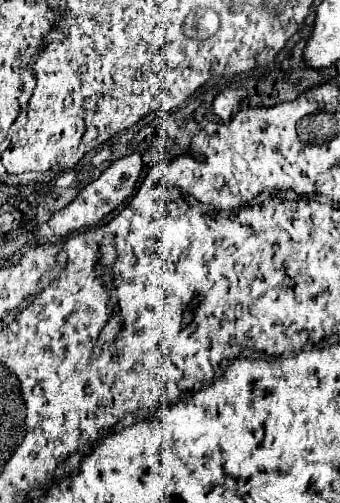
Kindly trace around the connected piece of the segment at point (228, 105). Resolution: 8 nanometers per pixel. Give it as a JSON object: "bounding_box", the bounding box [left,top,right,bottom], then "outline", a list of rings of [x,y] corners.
{"bounding_box":[212,90,246,122],"outline":[[[226,90],[226,92],[218,94],[216,100],[214,100],[214,104],[212,104],[214,114],[220,116],[224,122],[228,122],[232,110],[238,106],[238,102],[240,102],[244,96],[246,96],[244,90]]]}

